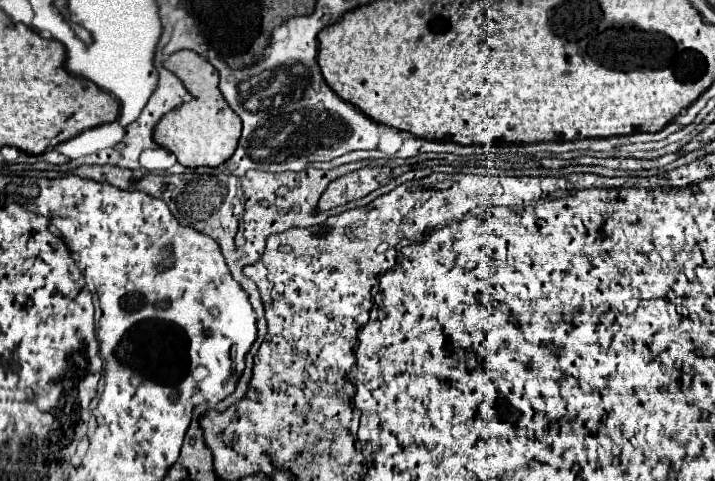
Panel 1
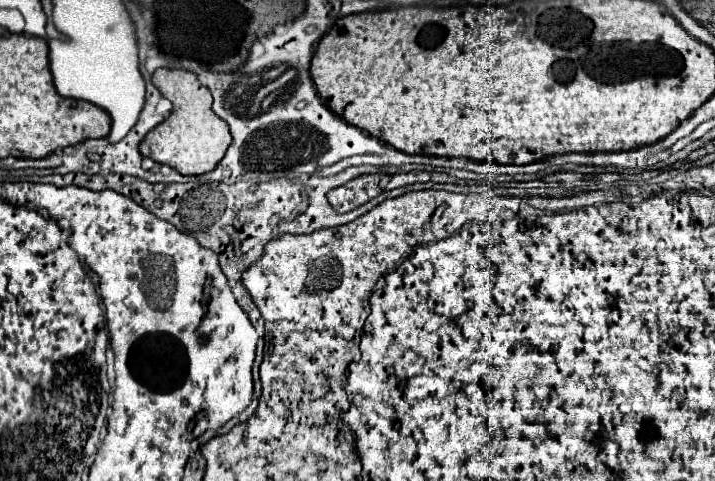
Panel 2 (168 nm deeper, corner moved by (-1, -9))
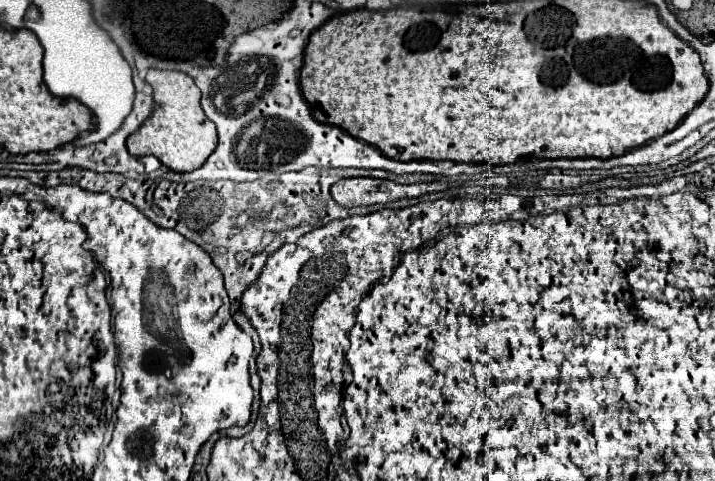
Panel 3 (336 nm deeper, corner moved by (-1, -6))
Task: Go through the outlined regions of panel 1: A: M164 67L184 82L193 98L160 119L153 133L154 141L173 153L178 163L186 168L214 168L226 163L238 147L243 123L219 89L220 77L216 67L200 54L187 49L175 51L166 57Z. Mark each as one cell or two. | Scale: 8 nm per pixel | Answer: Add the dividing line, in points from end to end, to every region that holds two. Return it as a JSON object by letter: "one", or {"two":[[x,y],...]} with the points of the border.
{"A":"one"}

